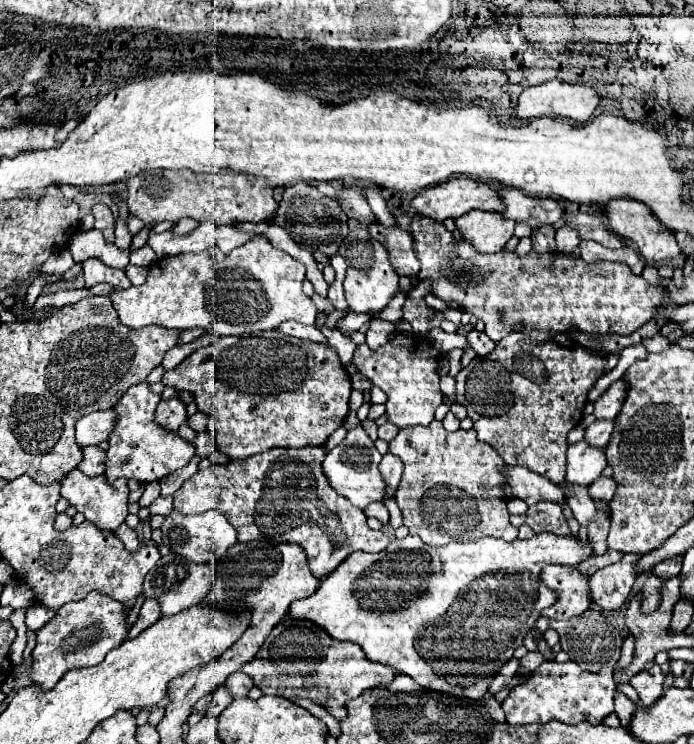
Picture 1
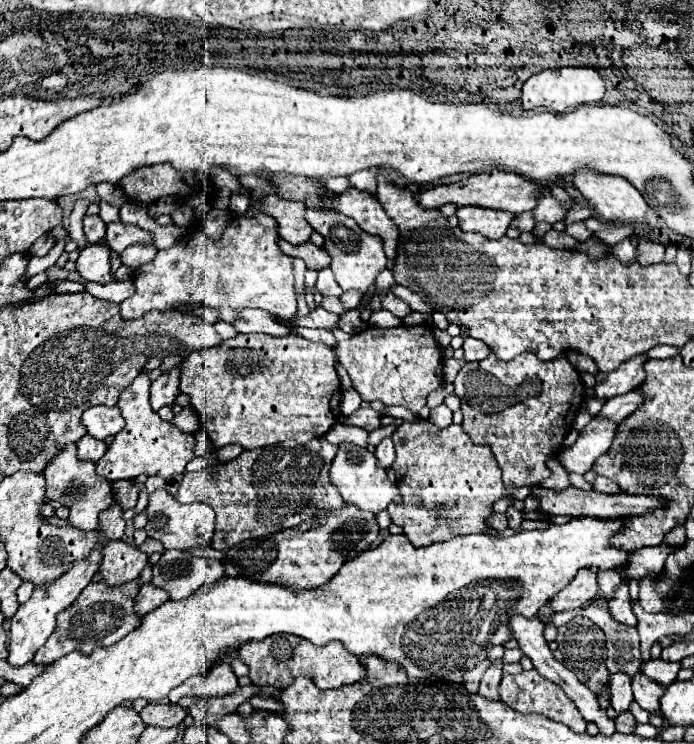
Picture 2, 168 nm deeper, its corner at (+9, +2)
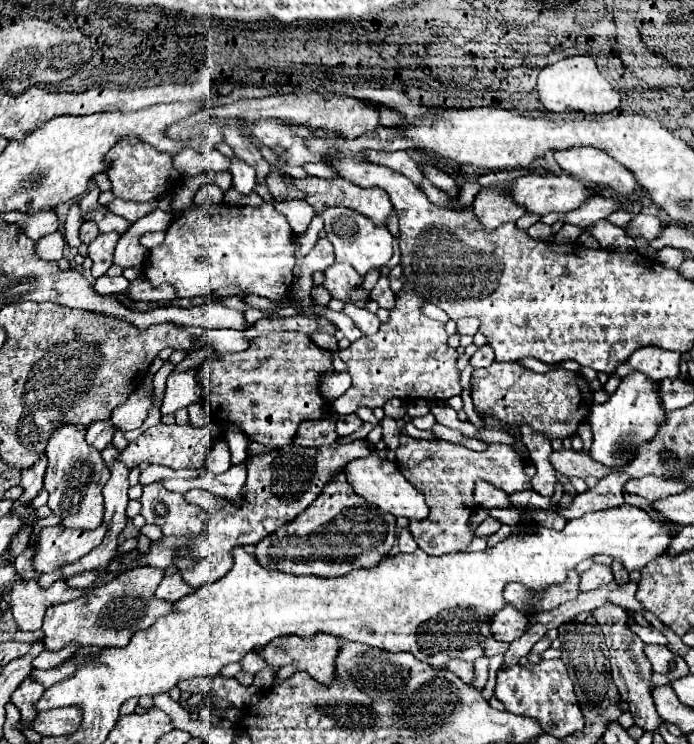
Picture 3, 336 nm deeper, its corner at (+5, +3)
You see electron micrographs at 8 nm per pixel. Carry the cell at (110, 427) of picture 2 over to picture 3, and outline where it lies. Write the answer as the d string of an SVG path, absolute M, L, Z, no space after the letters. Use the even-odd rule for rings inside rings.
M142 388L134 390L128 400L112 410L110 422L114 428L126 432L126 430L136 430L144 424L148 416L148 408L152 406L152 392L144 392Z

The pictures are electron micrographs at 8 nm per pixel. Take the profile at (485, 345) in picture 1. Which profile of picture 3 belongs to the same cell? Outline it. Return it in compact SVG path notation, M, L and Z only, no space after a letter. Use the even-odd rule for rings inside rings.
M486 344L486 346L480 346L476 352L474 352L474 356L470 358L470 364L474 366L474 368L484 368L484 366L490 366L494 362L494 352L492 352L492 348Z

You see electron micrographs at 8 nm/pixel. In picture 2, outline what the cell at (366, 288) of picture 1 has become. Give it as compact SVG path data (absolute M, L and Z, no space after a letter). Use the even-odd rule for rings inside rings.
M306 207L304 217L312 225L312 229L324 237L324 247L332 257L330 269L334 271L338 285L344 291L358 289L358 291L366 293L370 289L370 285L374 283L376 275L386 269L386 255L382 249L382 239L378 235L370 235L370 233L362 231L354 219L350 219L342 213L322 211L318 207Z

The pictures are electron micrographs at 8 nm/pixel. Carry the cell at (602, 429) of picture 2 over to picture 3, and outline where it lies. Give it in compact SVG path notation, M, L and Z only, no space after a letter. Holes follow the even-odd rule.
M632 372L626 380L620 382L618 390L608 398L608 402L592 406L588 418L594 434L590 456L596 462L602 462L606 466L622 466L626 464L626 460L630 460L634 448L642 444L642 440L650 440L650 436L654 436L654 432L658 430L656 426L664 420L664 410L658 404L656 396L656 384L658 382L646 380L646 376L642 376L640 372Z

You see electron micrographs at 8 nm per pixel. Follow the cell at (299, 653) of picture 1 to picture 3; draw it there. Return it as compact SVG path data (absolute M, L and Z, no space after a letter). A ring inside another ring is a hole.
M318 634L314 640L302 640L300 636L280 636L276 642L270 642L256 650L256 654L272 668L282 668L292 664L296 670L308 672L314 680L322 684L332 684L336 680L336 658L340 652L340 642L330 634Z

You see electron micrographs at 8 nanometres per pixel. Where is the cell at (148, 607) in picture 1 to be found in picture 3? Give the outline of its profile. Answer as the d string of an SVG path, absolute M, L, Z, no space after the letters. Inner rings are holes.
M176 572L176 574L172 574L172 576L164 576L154 594L156 594L156 598L168 600L168 602L174 604L176 600L180 600L182 596L186 596L186 594L190 594L190 592L194 592L194 588L190 588L190 586L178 576L178 572Z

